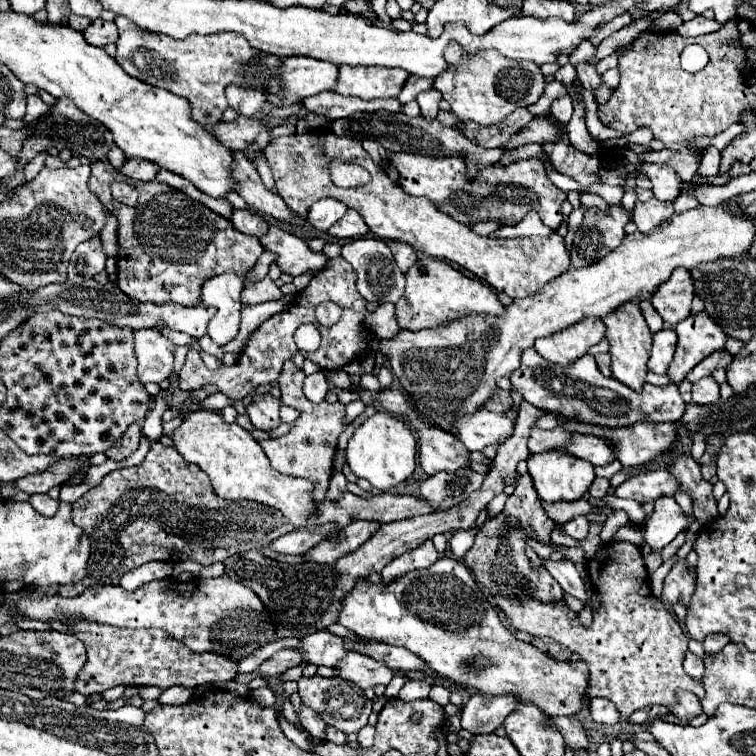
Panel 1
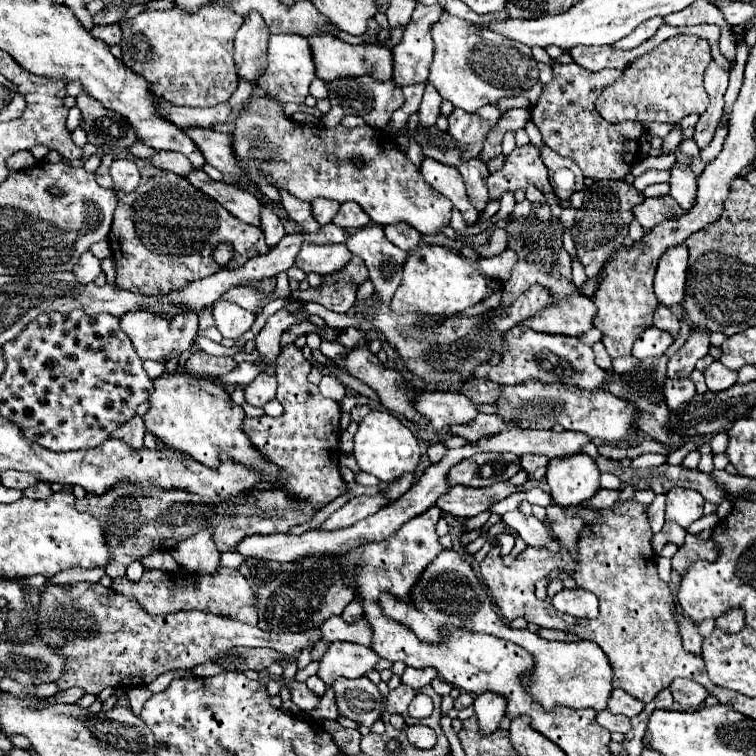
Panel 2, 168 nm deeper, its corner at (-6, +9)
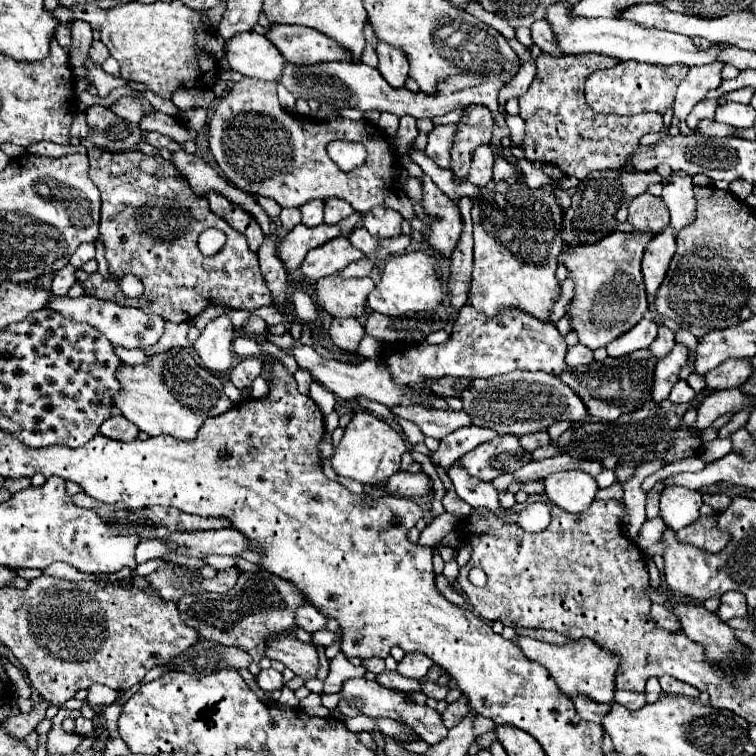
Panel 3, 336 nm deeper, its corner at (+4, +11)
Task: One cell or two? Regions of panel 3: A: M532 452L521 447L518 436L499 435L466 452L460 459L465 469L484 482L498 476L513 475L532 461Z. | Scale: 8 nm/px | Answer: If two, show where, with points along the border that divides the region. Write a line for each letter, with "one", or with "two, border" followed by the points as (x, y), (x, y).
A: one

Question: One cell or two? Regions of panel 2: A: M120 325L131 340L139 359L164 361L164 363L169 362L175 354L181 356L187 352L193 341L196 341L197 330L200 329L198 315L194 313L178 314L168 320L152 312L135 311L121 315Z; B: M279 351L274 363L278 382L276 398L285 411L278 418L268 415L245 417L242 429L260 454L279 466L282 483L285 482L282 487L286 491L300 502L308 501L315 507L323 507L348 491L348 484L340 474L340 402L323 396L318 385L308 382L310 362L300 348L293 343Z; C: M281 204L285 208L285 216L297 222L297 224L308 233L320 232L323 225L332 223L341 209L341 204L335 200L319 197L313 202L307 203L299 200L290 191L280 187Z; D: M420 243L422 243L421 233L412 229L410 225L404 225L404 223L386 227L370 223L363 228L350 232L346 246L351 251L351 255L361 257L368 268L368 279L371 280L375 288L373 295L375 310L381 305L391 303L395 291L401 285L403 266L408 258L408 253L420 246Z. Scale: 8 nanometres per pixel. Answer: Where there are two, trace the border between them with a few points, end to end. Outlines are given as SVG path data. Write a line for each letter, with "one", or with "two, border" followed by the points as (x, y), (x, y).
A: one
B: one
C: two, border (310, 203), (312, 215), (321, 226)
D: two, border (383, 227), (382, 229), (386, 237), (407, 253)

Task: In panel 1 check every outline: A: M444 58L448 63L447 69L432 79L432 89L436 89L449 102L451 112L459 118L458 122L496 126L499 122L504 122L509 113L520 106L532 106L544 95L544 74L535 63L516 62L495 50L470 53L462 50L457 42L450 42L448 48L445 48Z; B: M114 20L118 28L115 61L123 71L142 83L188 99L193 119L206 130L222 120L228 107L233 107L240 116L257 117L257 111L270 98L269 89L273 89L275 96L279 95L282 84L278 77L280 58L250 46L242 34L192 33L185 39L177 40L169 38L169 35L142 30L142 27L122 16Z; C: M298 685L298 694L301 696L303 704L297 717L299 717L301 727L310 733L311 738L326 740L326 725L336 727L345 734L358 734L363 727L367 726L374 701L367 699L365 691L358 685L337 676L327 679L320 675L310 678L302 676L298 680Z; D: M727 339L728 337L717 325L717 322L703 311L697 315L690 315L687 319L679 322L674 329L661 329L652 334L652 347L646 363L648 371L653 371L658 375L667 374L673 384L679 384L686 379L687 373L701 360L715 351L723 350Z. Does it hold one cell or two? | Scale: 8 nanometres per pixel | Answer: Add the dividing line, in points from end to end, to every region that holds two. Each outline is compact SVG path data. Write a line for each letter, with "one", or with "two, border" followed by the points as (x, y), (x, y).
A: one
B: two, border (268, 95), (260, 87), (231, 83), (224, 90), (228, 106)
C: two, border (303, 704), (310, 706), (326, 724)
D: two, border (672, 329), (676, 334), (676, 343), (671, 361), (665, 371), (666, 373)

